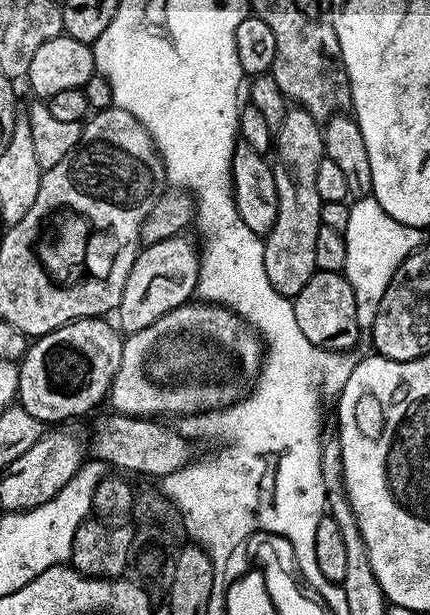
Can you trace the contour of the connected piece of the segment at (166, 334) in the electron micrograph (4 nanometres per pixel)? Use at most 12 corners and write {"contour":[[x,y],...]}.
{"contour":[[189,302],[131,333],[108,390],[121,416],[238,404],[262,341]]}

